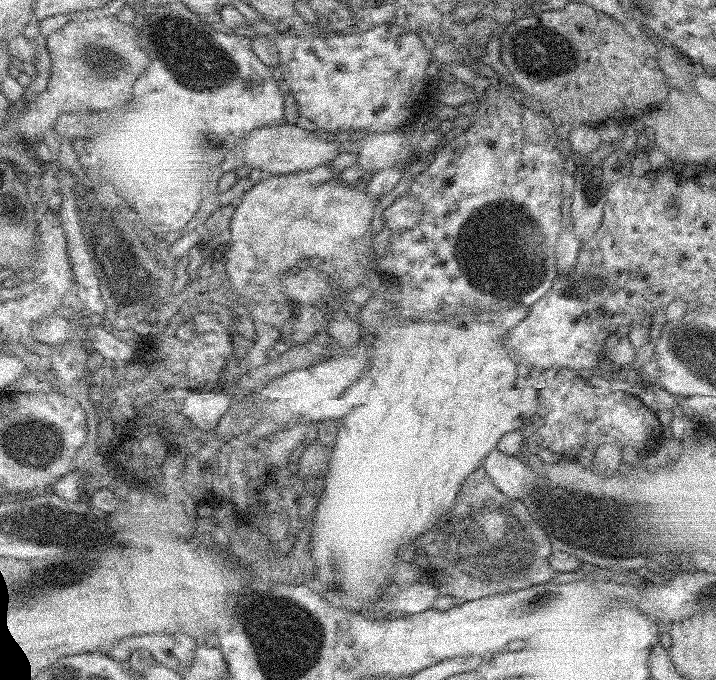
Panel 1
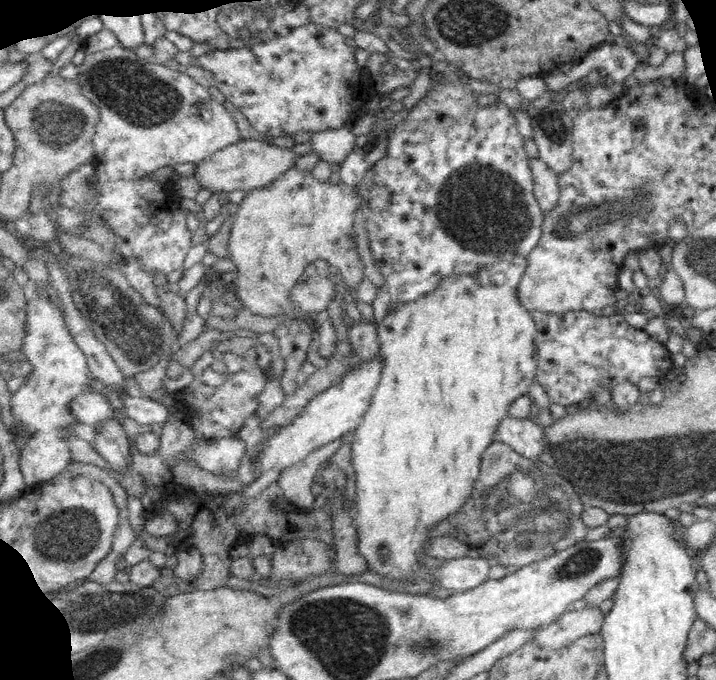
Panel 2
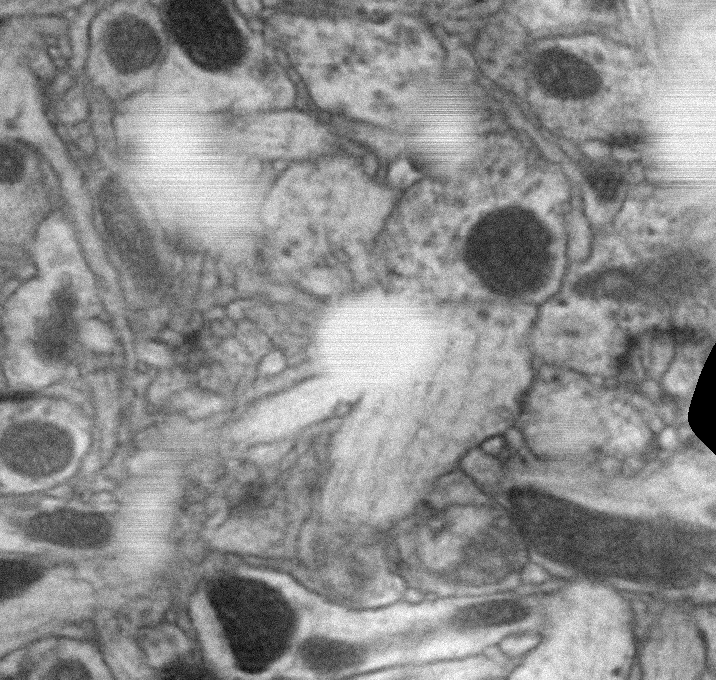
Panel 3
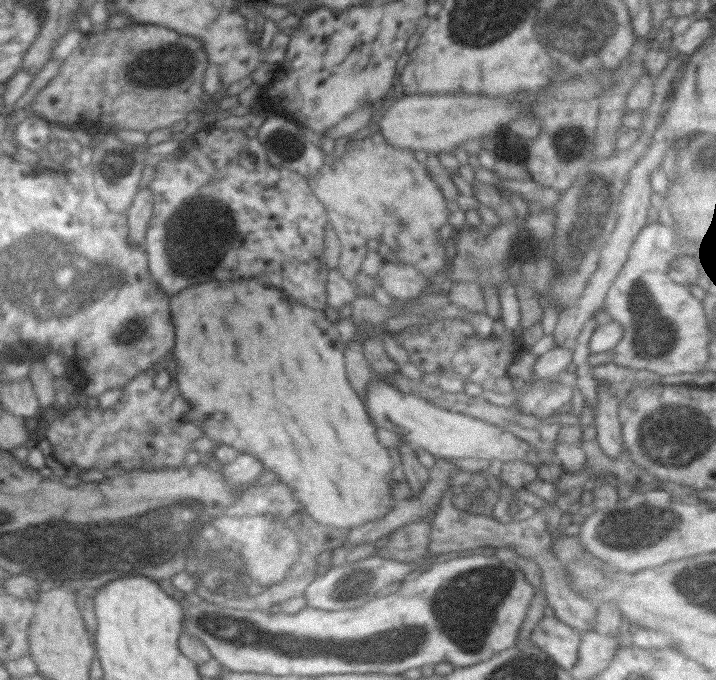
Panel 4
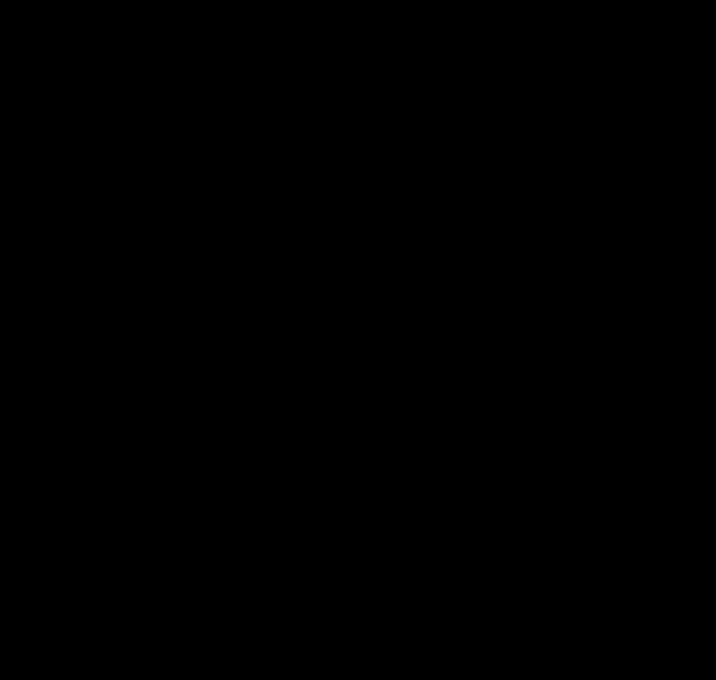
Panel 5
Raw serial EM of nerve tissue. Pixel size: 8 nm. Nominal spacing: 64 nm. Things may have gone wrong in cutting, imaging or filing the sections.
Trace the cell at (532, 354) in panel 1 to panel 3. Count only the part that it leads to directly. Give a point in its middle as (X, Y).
(702, 249)

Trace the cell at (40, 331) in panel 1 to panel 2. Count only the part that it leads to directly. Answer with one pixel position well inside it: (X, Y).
(91, 409)

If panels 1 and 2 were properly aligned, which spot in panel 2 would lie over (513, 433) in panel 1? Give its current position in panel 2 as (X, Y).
(521, 397)

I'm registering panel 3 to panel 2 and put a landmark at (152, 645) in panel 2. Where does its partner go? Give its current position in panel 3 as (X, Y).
(86, 567)

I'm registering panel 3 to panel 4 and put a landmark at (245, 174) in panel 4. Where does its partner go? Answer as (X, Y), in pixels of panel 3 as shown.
(469, 186)

